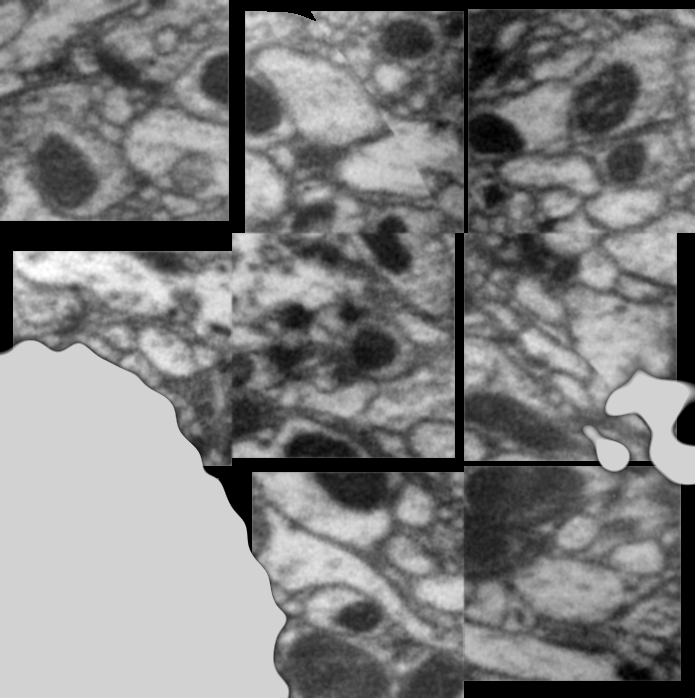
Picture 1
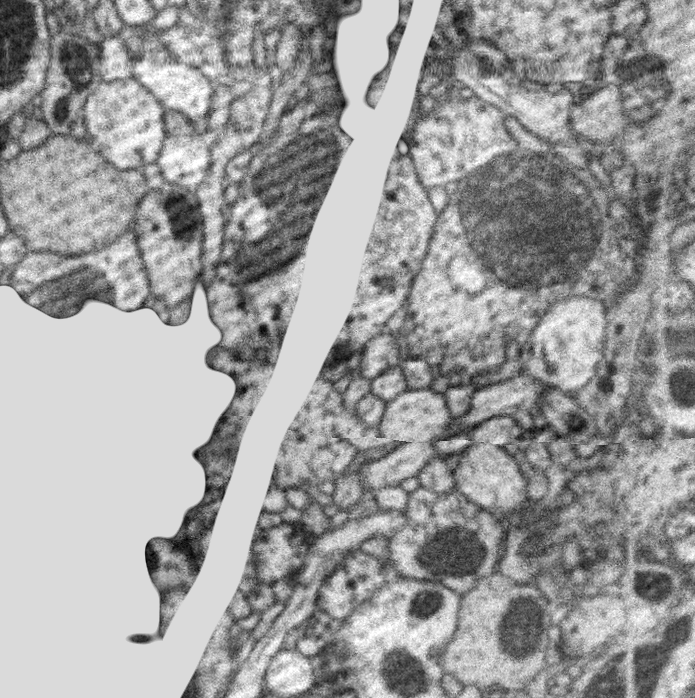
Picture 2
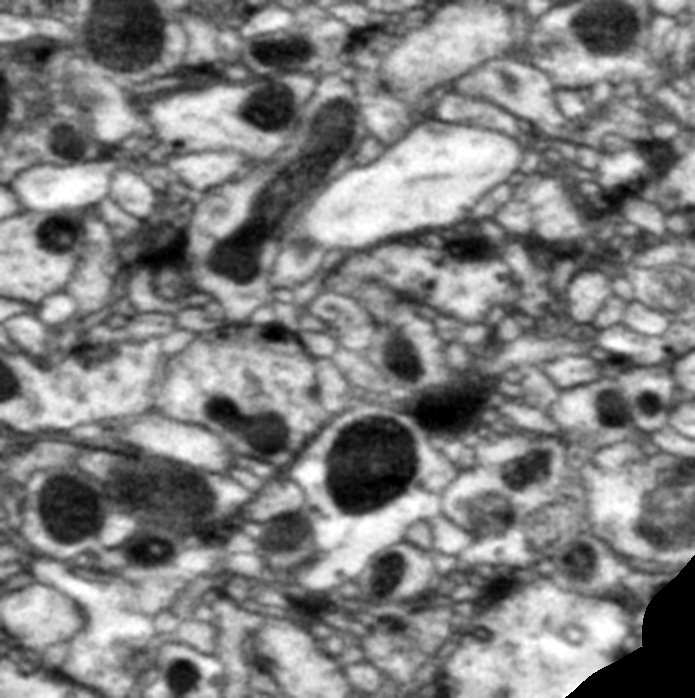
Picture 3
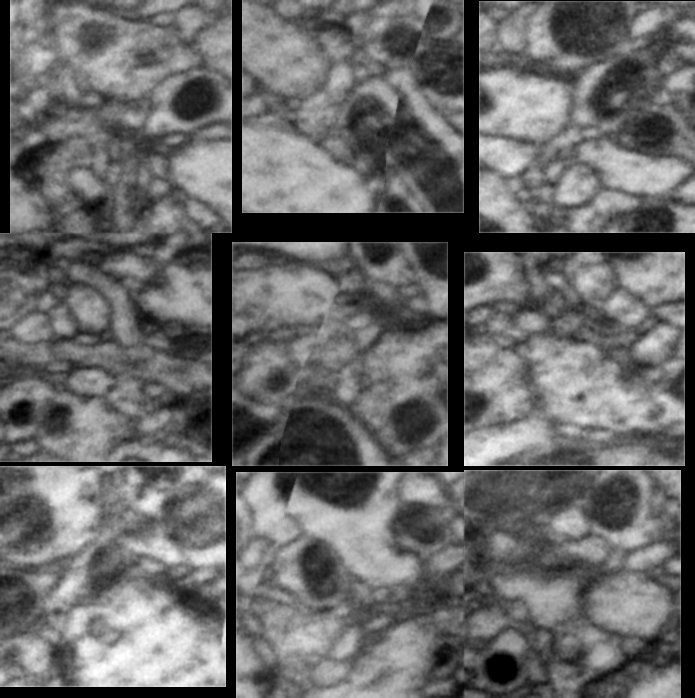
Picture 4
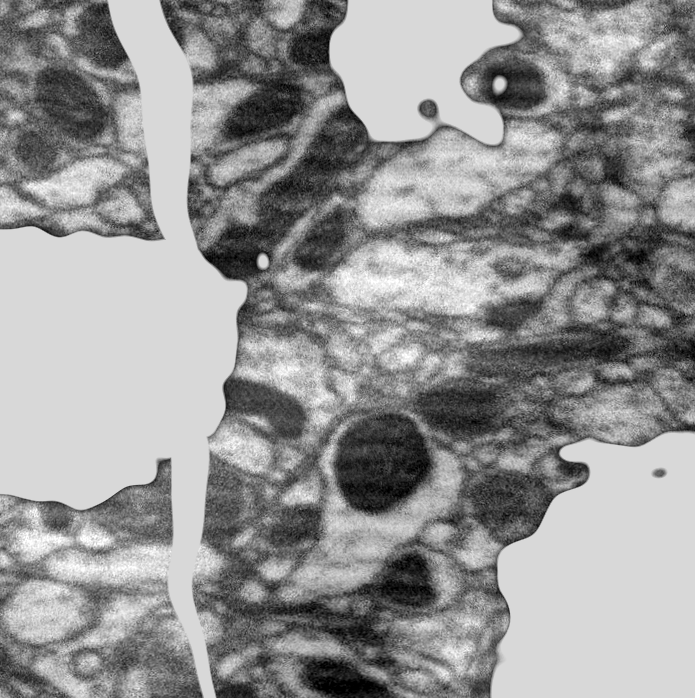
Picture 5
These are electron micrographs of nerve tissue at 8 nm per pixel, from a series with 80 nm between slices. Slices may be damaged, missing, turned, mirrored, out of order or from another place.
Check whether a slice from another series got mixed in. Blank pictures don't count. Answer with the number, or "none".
2

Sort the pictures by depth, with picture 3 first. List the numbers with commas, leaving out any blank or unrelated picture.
3, 4, 5, 1

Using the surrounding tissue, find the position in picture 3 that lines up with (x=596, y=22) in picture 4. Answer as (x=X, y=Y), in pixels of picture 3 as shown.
(x=116, y=36)

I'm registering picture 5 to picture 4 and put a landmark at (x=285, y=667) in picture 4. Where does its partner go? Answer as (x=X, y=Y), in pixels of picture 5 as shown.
(x=463, y=668)

